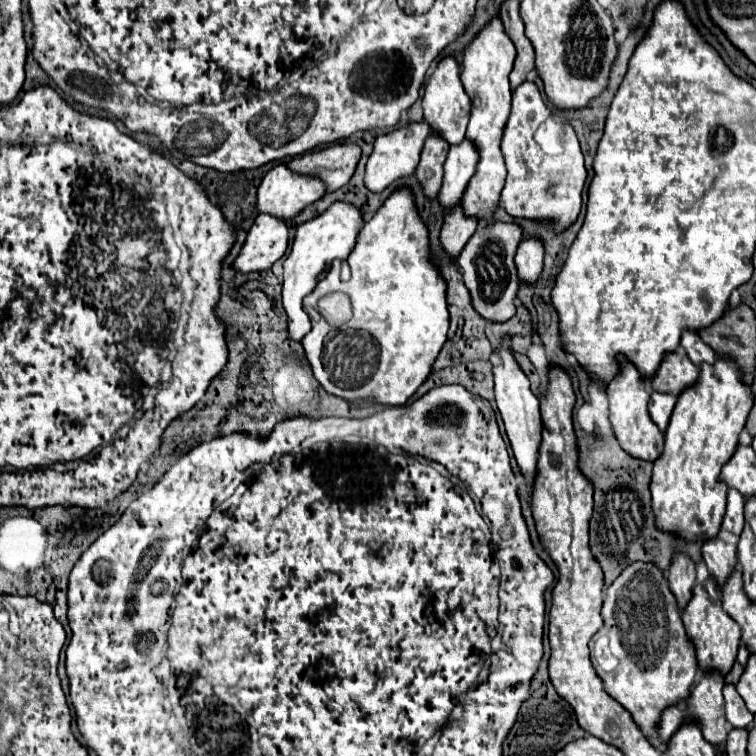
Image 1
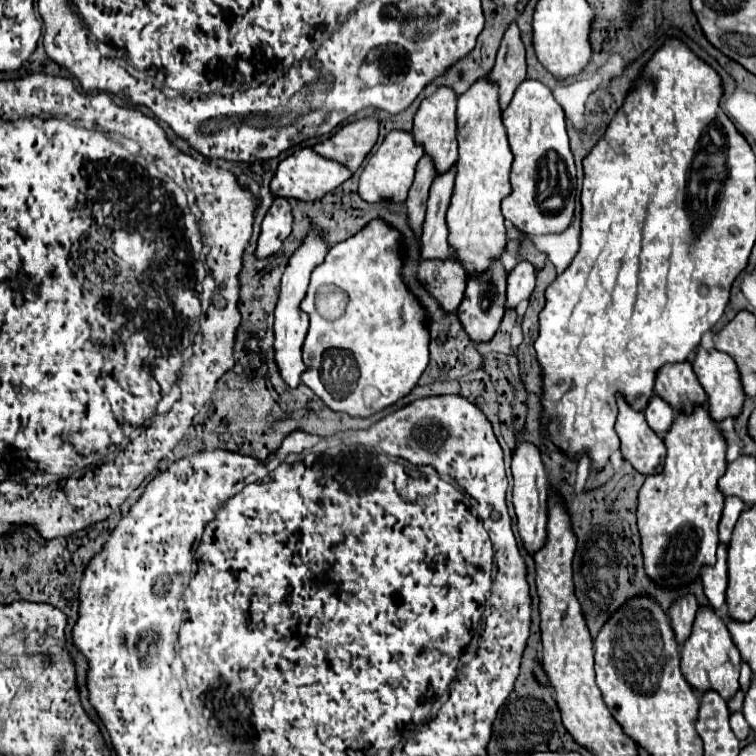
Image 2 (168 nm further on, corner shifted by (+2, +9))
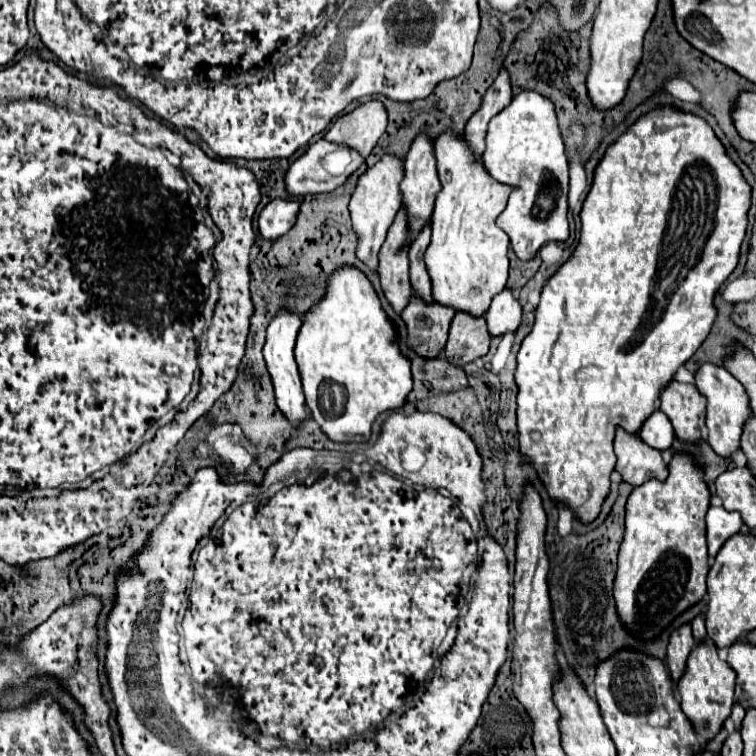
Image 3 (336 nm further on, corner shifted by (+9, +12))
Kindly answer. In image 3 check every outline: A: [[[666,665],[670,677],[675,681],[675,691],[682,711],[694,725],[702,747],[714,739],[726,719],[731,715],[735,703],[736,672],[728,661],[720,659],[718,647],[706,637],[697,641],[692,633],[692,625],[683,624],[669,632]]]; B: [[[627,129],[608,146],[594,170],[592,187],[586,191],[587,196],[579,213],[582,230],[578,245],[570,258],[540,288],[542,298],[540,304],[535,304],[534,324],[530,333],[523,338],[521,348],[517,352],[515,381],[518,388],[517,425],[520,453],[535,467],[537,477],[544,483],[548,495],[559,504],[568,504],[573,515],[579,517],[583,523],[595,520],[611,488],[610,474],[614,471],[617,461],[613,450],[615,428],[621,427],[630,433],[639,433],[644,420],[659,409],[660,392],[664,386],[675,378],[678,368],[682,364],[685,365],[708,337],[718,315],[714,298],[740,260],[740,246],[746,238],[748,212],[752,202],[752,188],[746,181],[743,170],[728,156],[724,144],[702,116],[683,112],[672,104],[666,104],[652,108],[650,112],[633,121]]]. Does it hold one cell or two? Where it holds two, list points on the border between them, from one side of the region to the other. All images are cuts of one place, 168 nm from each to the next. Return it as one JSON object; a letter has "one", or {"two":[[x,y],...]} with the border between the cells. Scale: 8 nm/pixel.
{"A":{"two":[[697,641],[689,651],[684,661],[683,671],[677,681]]},"B":"one"}

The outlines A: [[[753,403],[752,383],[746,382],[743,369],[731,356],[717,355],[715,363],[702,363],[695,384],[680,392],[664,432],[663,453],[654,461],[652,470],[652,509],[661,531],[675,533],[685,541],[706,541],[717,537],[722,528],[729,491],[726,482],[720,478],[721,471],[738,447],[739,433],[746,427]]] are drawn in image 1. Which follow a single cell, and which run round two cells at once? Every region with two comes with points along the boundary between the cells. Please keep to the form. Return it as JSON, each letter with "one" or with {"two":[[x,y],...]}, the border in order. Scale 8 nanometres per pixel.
{"A":"one"}

